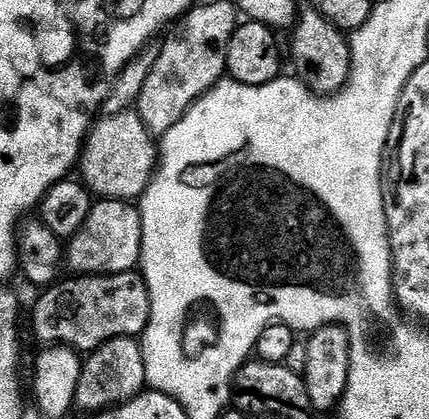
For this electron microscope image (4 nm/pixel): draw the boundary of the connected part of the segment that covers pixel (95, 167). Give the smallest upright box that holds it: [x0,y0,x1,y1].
[81,111,161,201]

